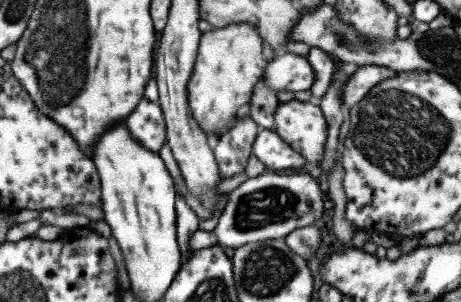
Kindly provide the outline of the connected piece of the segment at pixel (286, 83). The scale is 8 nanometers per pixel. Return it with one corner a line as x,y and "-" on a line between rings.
286,52
264,66
264,82
277,93
310,90
314,80
315,73
307,57
294,53

